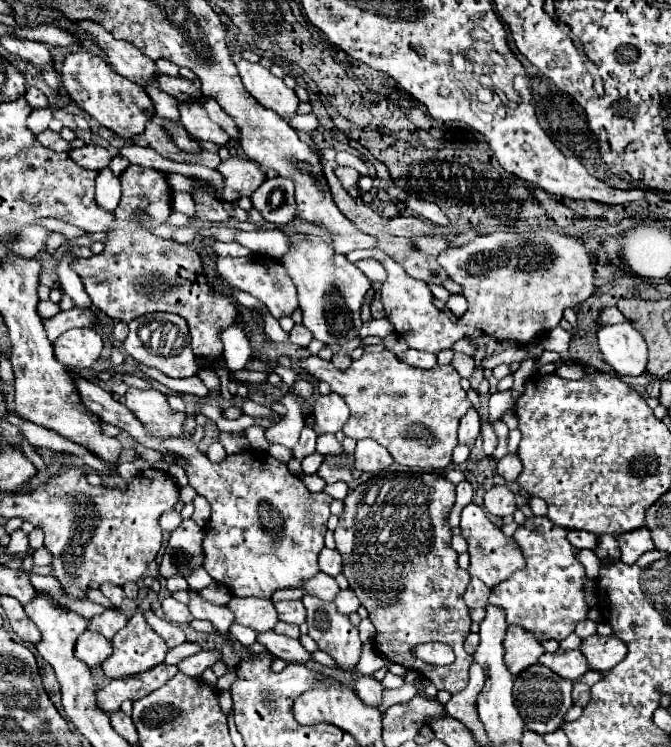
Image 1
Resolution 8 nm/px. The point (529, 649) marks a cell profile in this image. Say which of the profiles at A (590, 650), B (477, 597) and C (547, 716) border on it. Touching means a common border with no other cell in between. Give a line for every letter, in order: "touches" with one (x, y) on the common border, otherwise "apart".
A: apart
B: apart
C: touches (526, 668)

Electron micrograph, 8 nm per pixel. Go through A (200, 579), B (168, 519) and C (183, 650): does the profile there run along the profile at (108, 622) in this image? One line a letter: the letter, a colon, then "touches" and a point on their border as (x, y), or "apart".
A: apart
B: apart
C: apart

